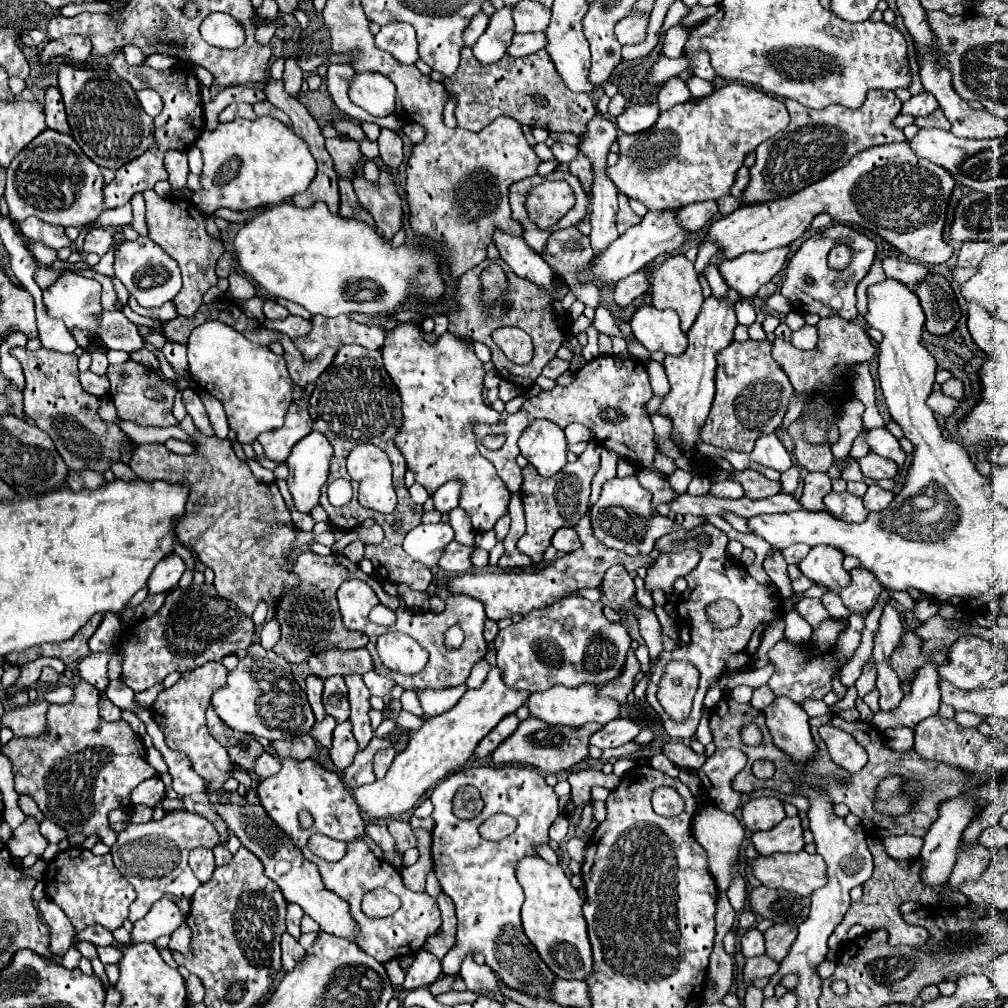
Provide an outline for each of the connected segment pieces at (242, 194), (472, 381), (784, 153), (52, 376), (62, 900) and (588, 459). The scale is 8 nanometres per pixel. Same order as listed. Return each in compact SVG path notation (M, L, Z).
M268 115L256 121L234 119L232 123L220 123L216 131L204 131L196 145L202 151L204 169L200 175L202 191L192 195L192 203L204 215L218 207L246 211L258 205L284 203L292 195L306 191L316 175L316 159L312 159L304 139Z
M412 321L398 323L394 329L386 331L384 341L384 367L390 373L392 381L396 383L400 397L402 397L402 413L404 423L400 427L400 433L396 435L396 445L400 447L408 467L414 471L416 481L426 487L428 493L434 493L440 485L444 485L450 479L462 479L462 495L460 495L460 507L470 515L472 525L476 531L490 531L494 529L494 523L506 513L510 491L506 489L504 481L498 477L494 465L480 455L476 447L476 423L498 423L500 415L488 407L482 399L484 389L484 367L480 361L456 361L456 345L446 345L446 353L438 349L438 345L430 345L420 331L420 327Z
M868 91L864 105L856 111L844 105L808 109L792 99L786 99L784 103L792 121L782 133L764 141L756 149L756 165L750 169L752 181L740 199L742 203L764 203L788 197L844 167L864 149L906 139L900 129L892 127L892 119L902 107L902 101L894 91Z
M14 347L12 357L16 357L24 369L26 389L24 389L24 411L34 423L44 429L64 463L72 471L92 469L96 473L106 473L112 463L122 461L122 451L126 451L126 433L116 427L116 423L106 423L98 415L100 397L90 395L80 385L78 355L62 355L40 347L38 351L28 351L26 347Z
M70 847L60 851L46 867L44 873L44 891L46 897L52 899L70 919L74 931L82 931L84 927L102 925L108 931L122 927L128 917L128 907L136 899L134 887L116 871L110 855L94 855L84 847Z
M588 441L586 451L578 457L576 463L568 463L564 471L556 473L554 477L542 477L532 465L522 469L524 485L520 489L524 511L526 511L526 533L518 539L518 551L526 553L534 563L542 561L546 547L550 545L552 535L560 527L574 527L588 511L590 505L590 485L600 467L600 451L602 447L596 441Z

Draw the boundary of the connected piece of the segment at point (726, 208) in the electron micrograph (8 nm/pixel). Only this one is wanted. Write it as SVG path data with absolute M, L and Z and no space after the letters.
M728 195L728 197L724 197L724 199L720 199L718 201L718 209L720 209L720 215L730 215L740 207L740 201L736 199L736 197L732 197L732 195Z

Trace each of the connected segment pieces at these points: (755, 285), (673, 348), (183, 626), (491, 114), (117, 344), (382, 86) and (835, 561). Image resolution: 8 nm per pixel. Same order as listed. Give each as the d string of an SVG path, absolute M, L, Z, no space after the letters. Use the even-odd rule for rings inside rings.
M788 247L772 249L766 253L744 253L740 259L722 261L718 269L730 289L734 289L742 299L752 299L758 289L782 269L786 255Z
M642 305L630 317L630 327L634 337L648 351L662 351L666 355L682 355L686 351L686 335L680 331L680 319L672 309L656 309L652 305Z
M190 585L188 589L176 587L168 593L164 605L146 621L138 621L132 625L132 639L124 639L120 645L122 653L122 681L132 691L146 691L148 687L162 683L166 675L172 671L186 671L200 667L208 661L220 661L224 655L236 653L240 649L248 649L254 643L254 623L246 617L232 601L222 599L212 585Z
M464 47L460 55L458 71L444 79L444 85L450 97L456 99L456 121L462 129L480 131L496 117L504 115L516 119L522 125L544 127L554 133L584 135L588 121L596 115L596 105L588 93L568 91L546 49L518 59L504 55L492 65L480 65L474 59L470 47Z
M122 311L102 313L102 327L98 337L102 343L106 343L108 349L124 349L132 353L146 347L144 337L138 333L136 325L124 317Z
M354 73L350 83L350 101L376 117L396 112L396 87L380 73Z
M818 545L808 553L808 557L798 567L816 585L826 587L830 591L840 591L848 587L848 583L852 581L850 573L842 567L842 559L844 553L836 547Z

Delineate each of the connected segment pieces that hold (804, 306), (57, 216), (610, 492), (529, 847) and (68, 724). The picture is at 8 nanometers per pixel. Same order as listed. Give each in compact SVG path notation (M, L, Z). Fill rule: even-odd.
M854 233L854 237L838 237L838 239L814 235L814 237L806 239L802 243L802 247L790 259L780 293L790 301L792 309L796 313L800 313L800 309L804 313L818 313L820 317L828 317L828 315L836 313L842 319L852 321L858 315L858 311L856 311L856 285L868 275L868 271L874 263L874 255L876 255L876 243L870 237L866 237L864 233ZM836 243L846 243L854 249L854 259L852 259L850 267L846 267L844 271L832 271L826 265L826 257Z
M46 129L24 147L12 165L8 167L8 183L4 199L10 207L10 219L14 223L34 215L50 225L74 225L86 227L98 219L104 209L102 197L102 173L84 151L74 143L70 135Z
M634 475L626 477L626 479L612 479L604 485L602 495L598 499L598 503L594 503L590 507L590 521L592 521L592 531L594 537L610 547L610 549L618 549L626 555L650 555L650 551L654 549L654 541L660 539L666 533L672 533L680 527L684 529L694 529L700 523L704 523L702 517L694 517L694 515L686 515L682 525L676 525L670 517L660 517L660 515L652 515L652 505L650 505L652 493L644 487L640 487L638 479Z
M470 767L456 771L448 777L444 777L430 795L434 803L434 829L432 829L432 861L434 861L434 875L442 887L442 891L454 901L456 907L456 917L458 917L458 935L454 947L446 953L442 965L446 975L454 975L460 971L460 965L468 953L482 953L486 957L486 965L494 969L502 983L506 987L512 987L514 991L524 991L528 995L536 995L542 999L552 999L552 981L556 981L556 975L550 971L550 967L540 959L536 947L532 947L530 939L524 935L522 929L522 919L520 919L520 907L524 903L522 887L516 879L516 863L528 855L538 855L538 845L548 843L548 829L554 823L554 819L560 813L558 805L558 795L554 787L550 787L544 777L532 769L532 767ZM464 785L474 785L482 793L484 809L478 813L474 819L458 819L452 813L452 797L454 791L458 791ZM496 813L506 813L512 815L518 821L518 827L512 835L508 835L504 841L486 841L478 829L480 825L496 815Z
M80 681L74 687L76 699L70 705L50 705L48 709L48 727L50 733L46 737L12 737L6 745L2 745L2 753L12 761L14 771L14 787L18 793L30 795L46 819L58 823L72 833L100 835L102 843L112 847L116 843L116 833L108 825L108 813L118 807L128 805L130 791L144 779L156 775L154 767L146 761L146 747L142 739L132 731L126 721L108 723L98 715L98 689L86 681Z

